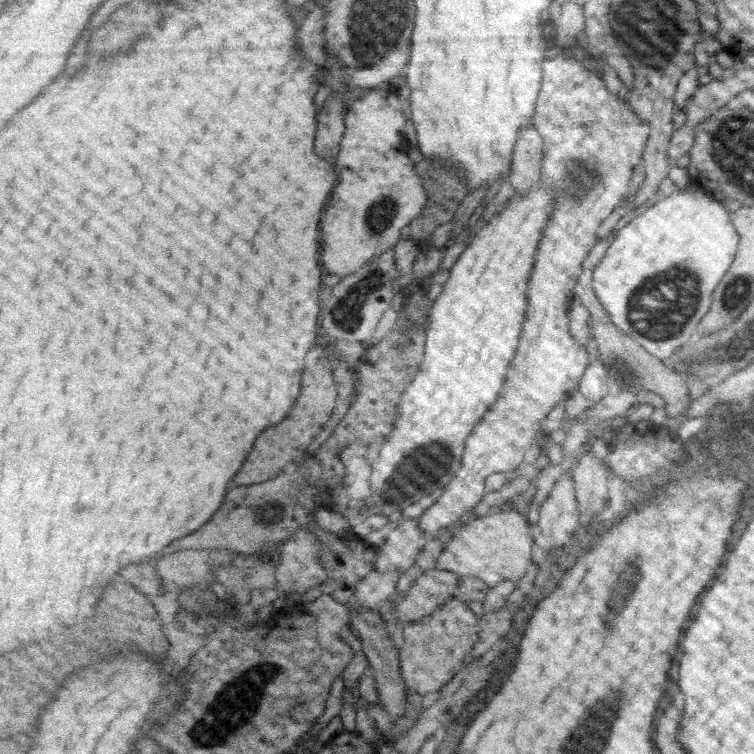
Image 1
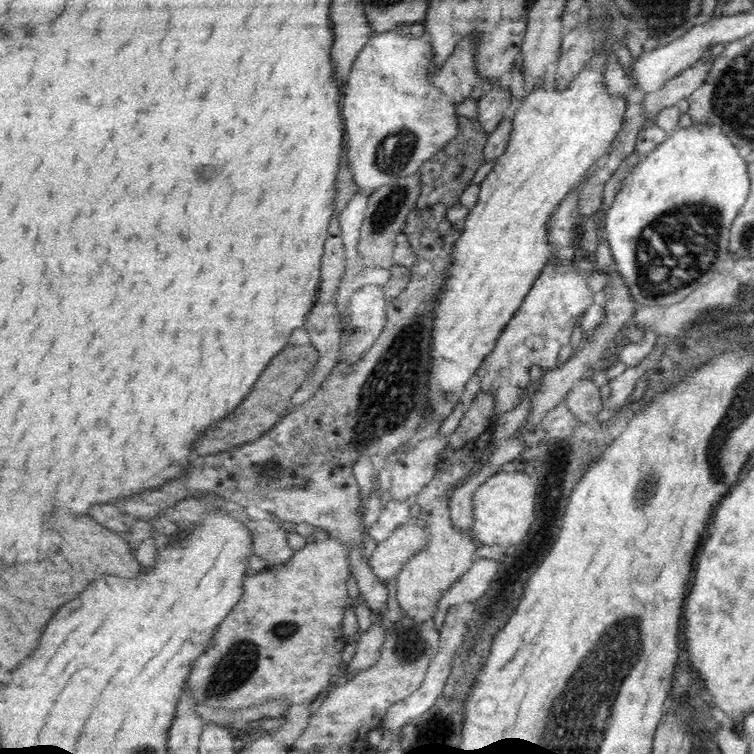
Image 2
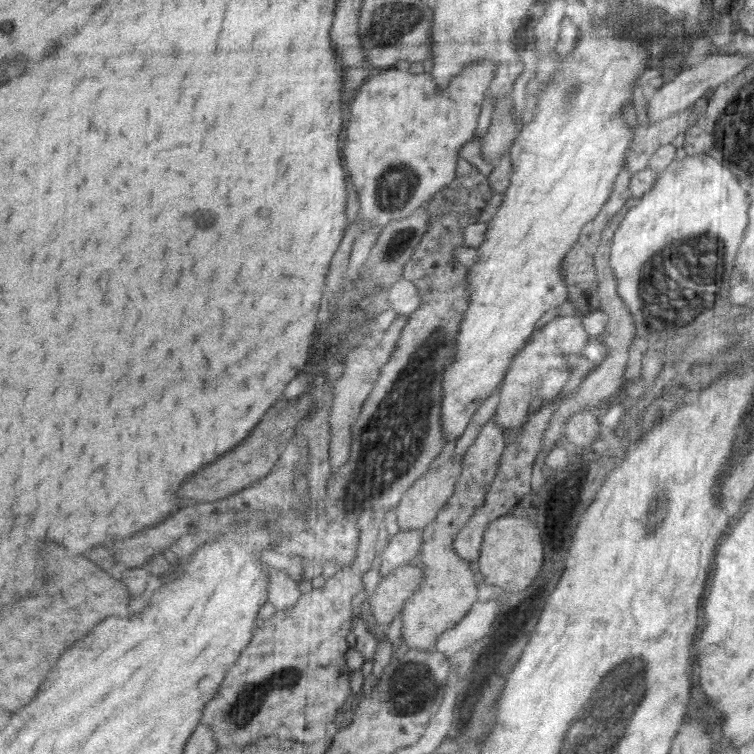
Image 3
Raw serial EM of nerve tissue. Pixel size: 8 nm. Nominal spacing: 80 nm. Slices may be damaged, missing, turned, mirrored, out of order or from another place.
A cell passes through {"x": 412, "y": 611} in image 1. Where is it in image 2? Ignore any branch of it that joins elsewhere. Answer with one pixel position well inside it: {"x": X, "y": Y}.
{"x": 388, "y": 559}

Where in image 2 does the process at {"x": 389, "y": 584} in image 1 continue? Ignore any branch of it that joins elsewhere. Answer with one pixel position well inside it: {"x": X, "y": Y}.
{"x": 397, "y": 513}

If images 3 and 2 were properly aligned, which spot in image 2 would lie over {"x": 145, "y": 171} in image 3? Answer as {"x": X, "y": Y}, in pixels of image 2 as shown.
{"x": 146, "y": 125}

